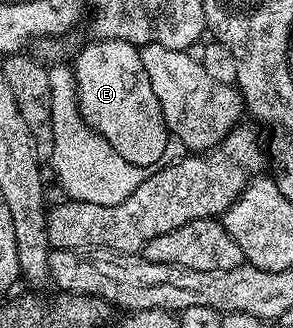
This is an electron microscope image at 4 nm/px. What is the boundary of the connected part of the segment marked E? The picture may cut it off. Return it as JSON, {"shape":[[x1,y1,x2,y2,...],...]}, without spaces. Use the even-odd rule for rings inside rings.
{"shape":[[94,39,91,42,72,61,80,115,117,153,124,155,128,163,149,170,163,160,168,130,156,91,152,91,152,83,148,83,148,71,144,71,139,46,127,41]]}

